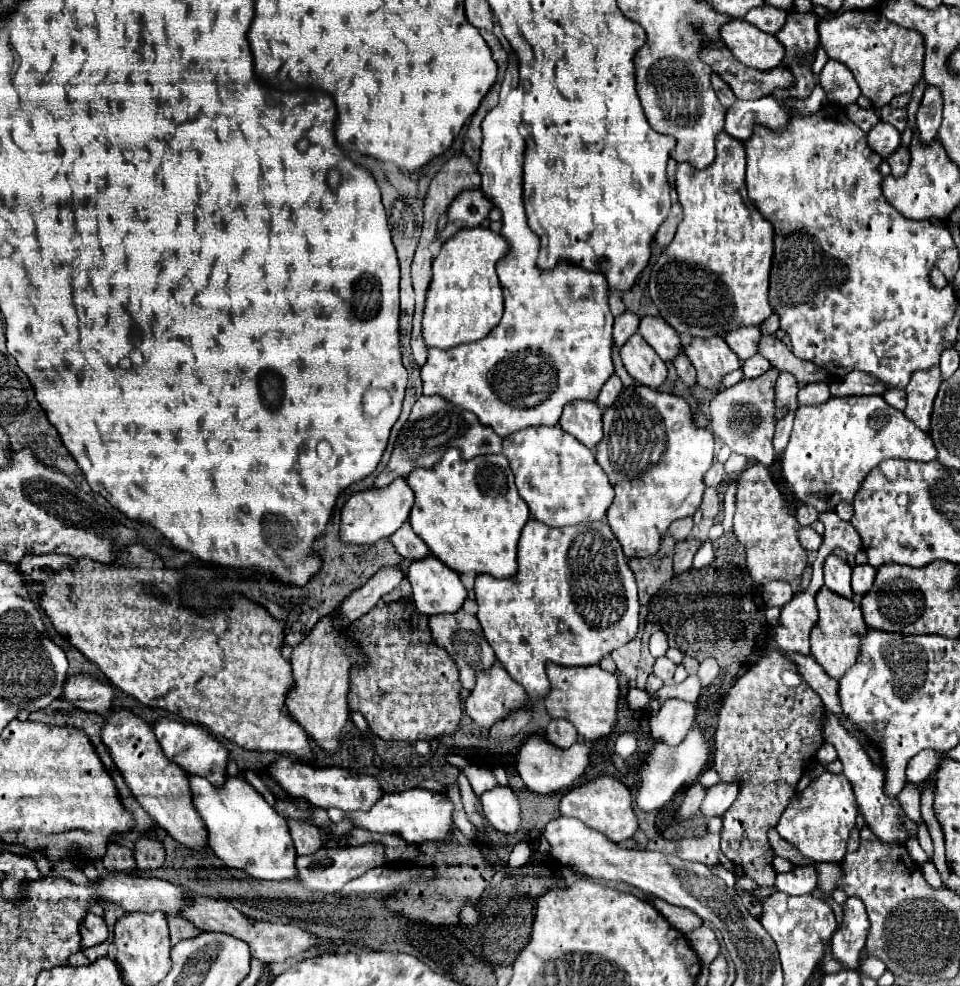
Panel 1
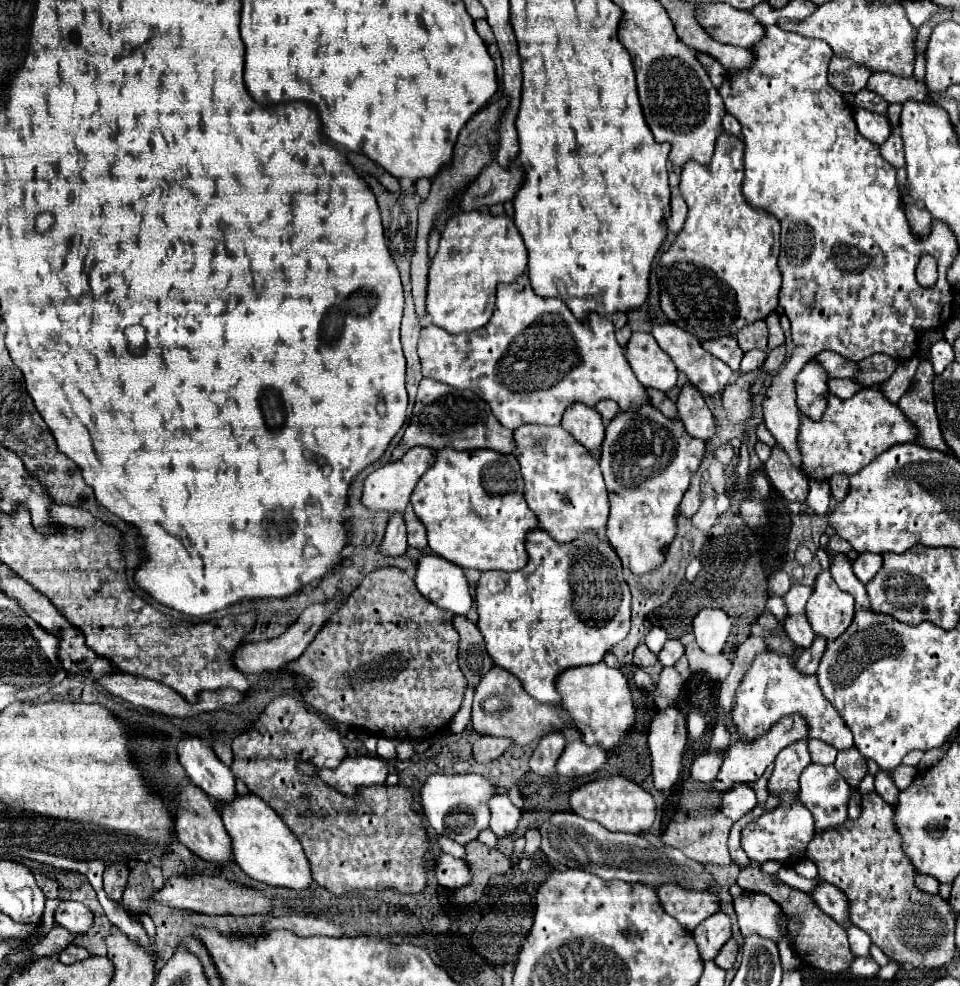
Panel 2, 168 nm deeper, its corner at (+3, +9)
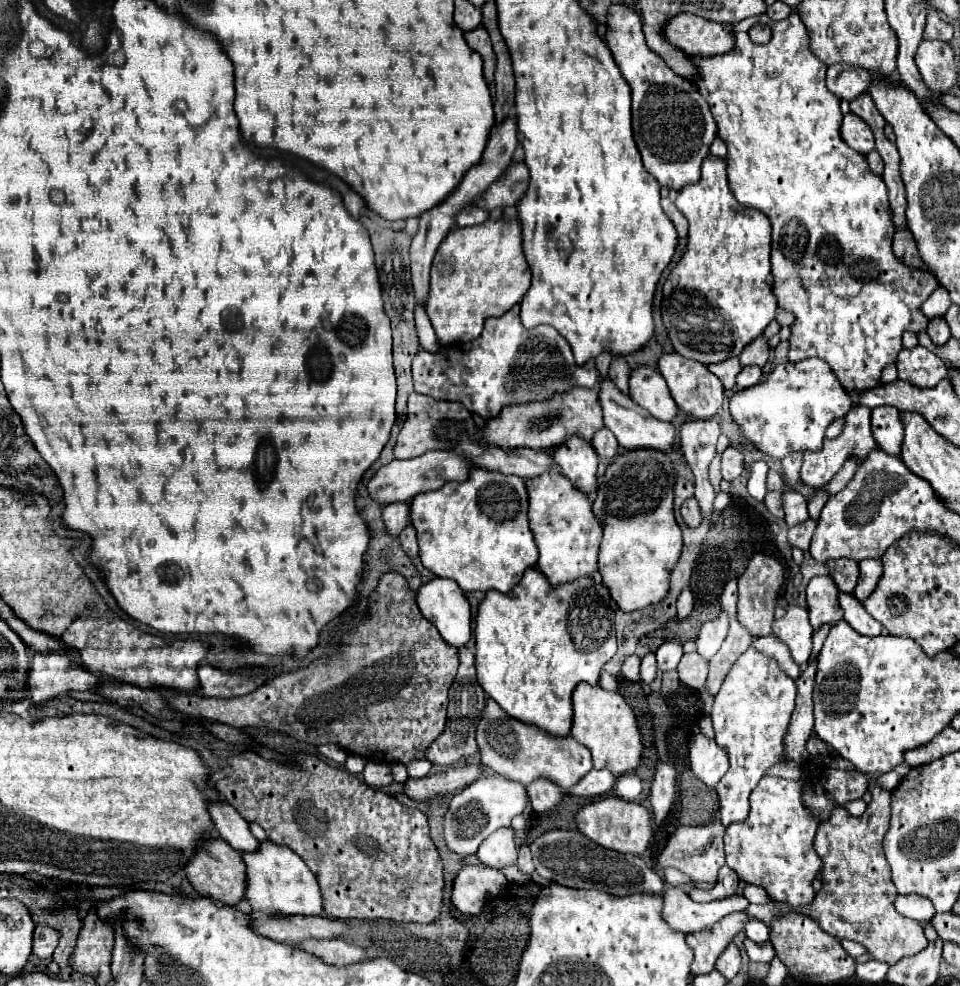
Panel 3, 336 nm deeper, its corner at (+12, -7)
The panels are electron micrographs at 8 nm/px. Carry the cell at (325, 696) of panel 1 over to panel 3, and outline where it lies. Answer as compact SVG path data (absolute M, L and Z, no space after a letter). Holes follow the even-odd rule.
M250 750L242 752L228 760L234 772L232 776L218 780L216 790L248 822L260 824L270 840L288 846L306 862L318 878L328 918L386 918L420 924L434 922L444 904L444 874L442 858L430 838L426 814L418 808L400 804L394 796L374 790L362 784L356 776L320 762L314 756L296 754L292 760L294 766L298 766L298 772L290 772L290 762L264 760Z

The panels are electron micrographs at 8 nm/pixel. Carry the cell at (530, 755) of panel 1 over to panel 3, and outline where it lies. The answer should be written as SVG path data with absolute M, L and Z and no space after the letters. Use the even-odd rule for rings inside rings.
M590 770L590 772L570 790L570 794L574 794L574 796L584 796L584 798L602 796L602 794L606 794L614 784L616 784L616 778L614 778L610 772L606 772L606 770Z

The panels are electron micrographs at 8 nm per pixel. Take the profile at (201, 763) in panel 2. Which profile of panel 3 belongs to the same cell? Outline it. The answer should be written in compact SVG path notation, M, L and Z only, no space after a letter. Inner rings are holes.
M228 802L210 804L210 816L216 824L220 838L226 840L240 854L256 852L260 848L260 842L252 836L248 822Z

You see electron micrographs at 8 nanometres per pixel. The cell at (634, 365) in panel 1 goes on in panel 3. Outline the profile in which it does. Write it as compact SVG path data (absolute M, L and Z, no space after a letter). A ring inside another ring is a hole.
M638 368L632 372L630 398L648 410L654 418L664 422L670 422L678 412L678 406L674 404L662 374L652 368Z

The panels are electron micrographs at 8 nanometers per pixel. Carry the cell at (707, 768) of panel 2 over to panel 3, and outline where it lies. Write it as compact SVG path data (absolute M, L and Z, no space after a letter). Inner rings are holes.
M696 734L690 744L690 766L696 778L714 788L728 770L726 750L720 748L716 740L706 738L704 734Z

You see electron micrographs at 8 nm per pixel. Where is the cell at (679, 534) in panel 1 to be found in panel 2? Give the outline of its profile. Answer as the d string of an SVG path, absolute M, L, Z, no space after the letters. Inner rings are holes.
M697 474L697 476L693 478L689 490L685 492L685 496L683 496L683 500L681 500L679 514L683 514L685 518L691 518L691 516L699 510L699 506L701 506L701 502L699 502L699 492L701 492L701 488L699 488L699 476L701 476L701 474Z

